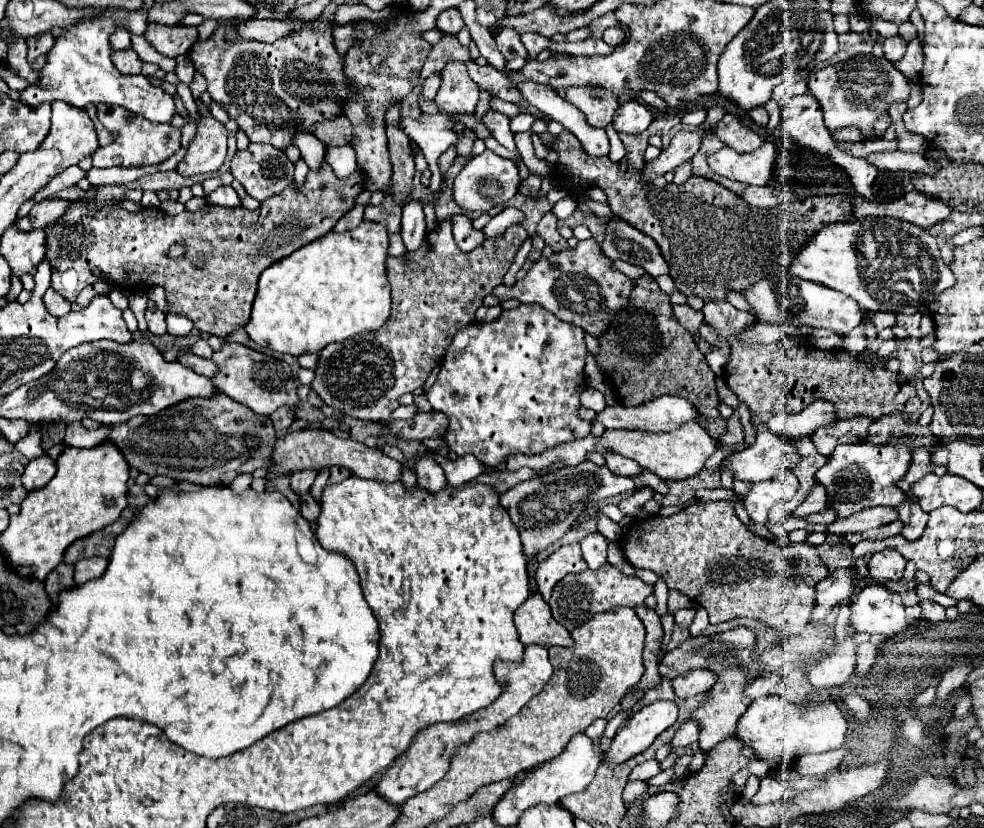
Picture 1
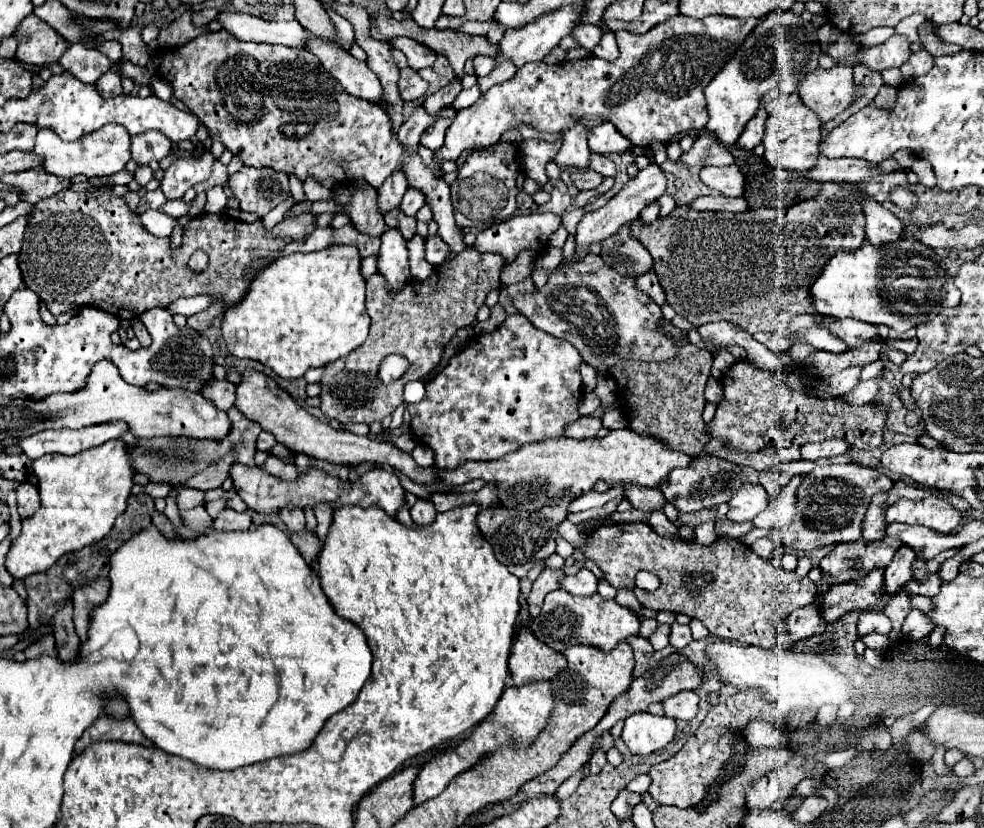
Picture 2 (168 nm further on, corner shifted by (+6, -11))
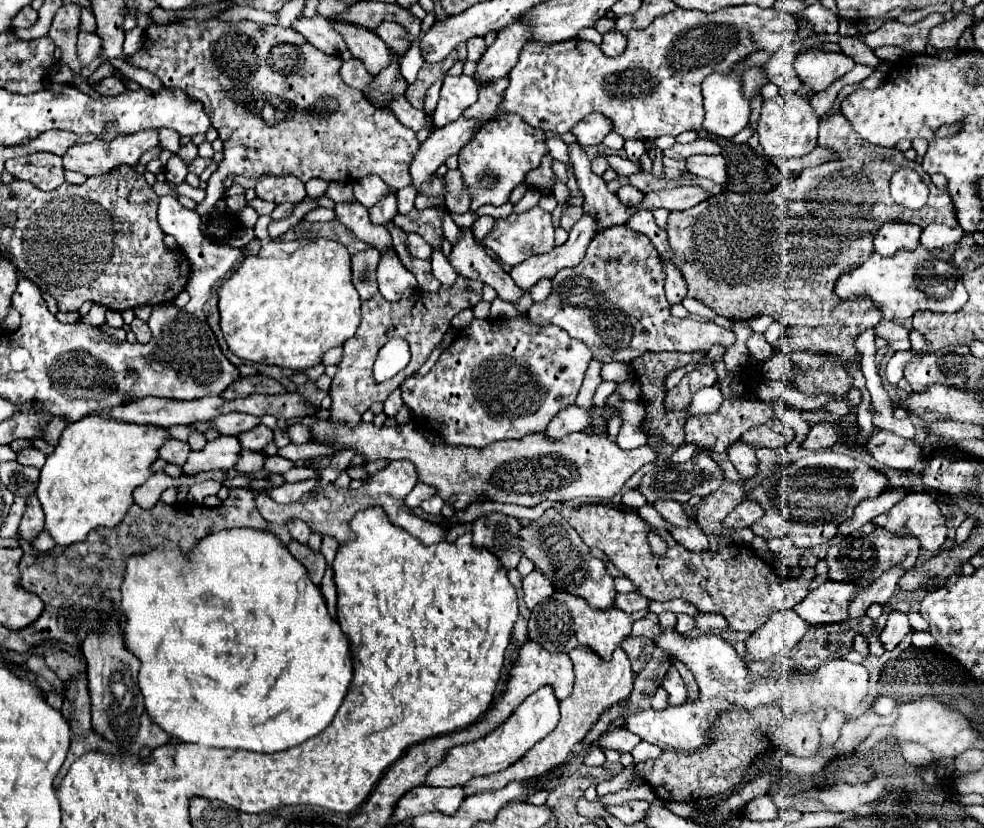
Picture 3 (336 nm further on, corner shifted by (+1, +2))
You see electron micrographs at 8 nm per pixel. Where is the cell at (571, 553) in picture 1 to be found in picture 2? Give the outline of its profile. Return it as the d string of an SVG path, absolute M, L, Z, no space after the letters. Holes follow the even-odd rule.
M543 569L543 571L541 571L541 575L535 579L533 589L531 589L531 595L527 597L531 617L539 615L545 595L547 595L549 591L555 591L555 589L559 587L559 575L563 575L563 571L555 571L555 569Z

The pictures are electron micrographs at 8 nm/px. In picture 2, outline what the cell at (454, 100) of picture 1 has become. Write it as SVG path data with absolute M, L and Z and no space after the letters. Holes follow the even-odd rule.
M395 37L395 39L389 39L389 45L393 49L399 49L405 53L409 65L419 65L419 67L431 67L435 63L435 53L431 53L429 49L425 49L423 45L415 43L413 39L407 39L407 37Z

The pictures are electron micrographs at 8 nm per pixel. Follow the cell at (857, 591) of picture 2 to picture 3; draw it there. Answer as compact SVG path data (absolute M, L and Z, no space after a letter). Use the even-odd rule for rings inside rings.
M826 580L816 590L812 590L804 602L800 602L794 610L810 624L832 624L848 620L848 606L852 598L860 592L860 588L850 582L832 582Z

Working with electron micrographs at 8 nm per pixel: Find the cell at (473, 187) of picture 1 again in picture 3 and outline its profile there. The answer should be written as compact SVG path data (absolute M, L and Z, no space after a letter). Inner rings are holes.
M506 114L494 122L488 122L470 142L460 150L460 166L464 186L472 196L470 210L478 210L484 204L502 206L510 202L512 190L524 180L524 176L540 166L542 156L548 152L544 144L544 132L528 126L520 116Z

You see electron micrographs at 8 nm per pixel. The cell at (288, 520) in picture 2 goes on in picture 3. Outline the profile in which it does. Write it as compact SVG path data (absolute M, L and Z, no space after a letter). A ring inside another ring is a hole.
M292 520L288 522L288 530L290 530L290 536L298 542L308 542L308 536L310 536L310 530L308 530L308 524L306 522L300 522L300 520Z

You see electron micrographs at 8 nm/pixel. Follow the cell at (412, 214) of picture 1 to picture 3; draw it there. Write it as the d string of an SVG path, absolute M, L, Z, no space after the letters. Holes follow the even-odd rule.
M388 248L386 252L380 254L380 262L378 262L378 290L380 294L390 300L396 302L400 298L412 296L418 288L416 276L400 262L398 254Z

